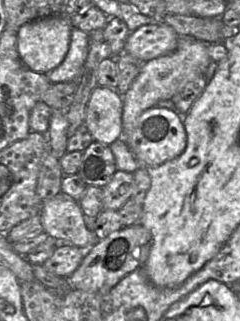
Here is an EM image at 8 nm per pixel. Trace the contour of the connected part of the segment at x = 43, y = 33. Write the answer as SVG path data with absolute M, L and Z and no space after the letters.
M70 16L30 21L17 31L17 51L26 67L38 73L56 68L65 58L72 31Z

